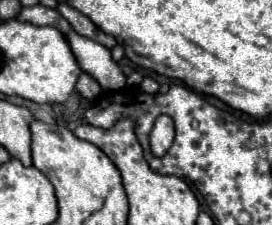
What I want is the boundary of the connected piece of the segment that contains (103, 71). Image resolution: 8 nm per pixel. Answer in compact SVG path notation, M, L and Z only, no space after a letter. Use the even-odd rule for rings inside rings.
M68 31L66 37L82 71L92 75L104 91L118 91L126 85L124 73L120 71L120 67L116 65L116 61L104 45L88 37L82 37L76 31Z

